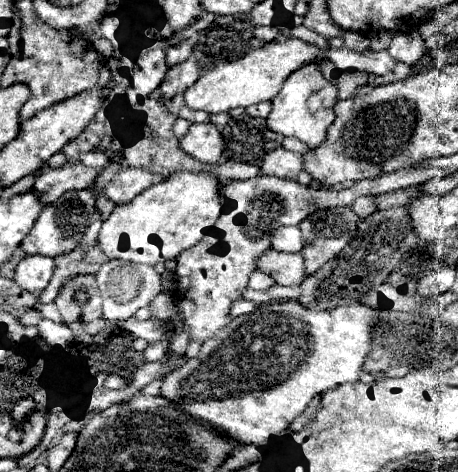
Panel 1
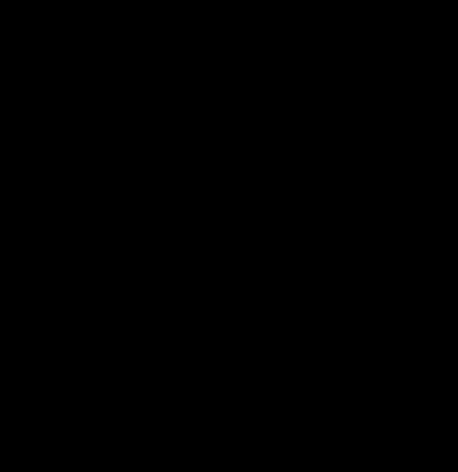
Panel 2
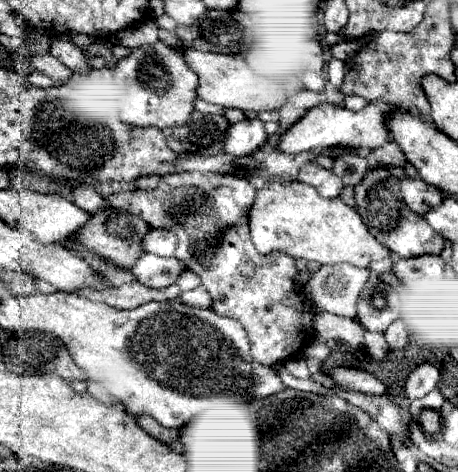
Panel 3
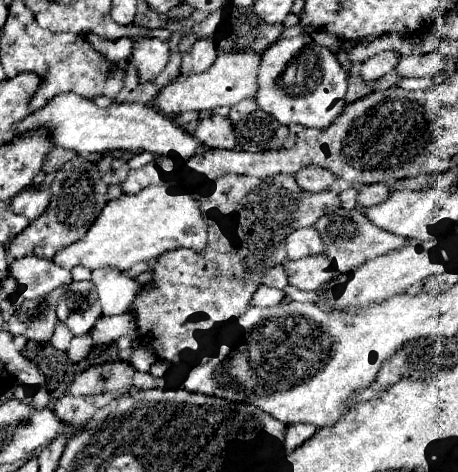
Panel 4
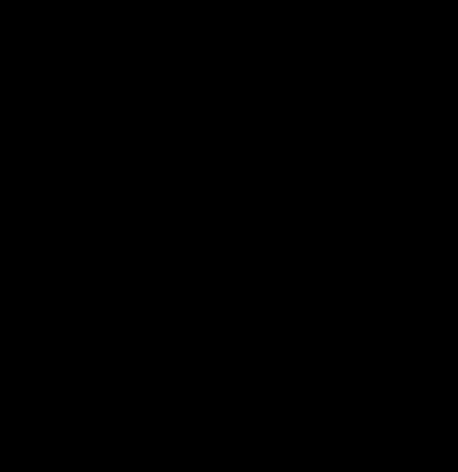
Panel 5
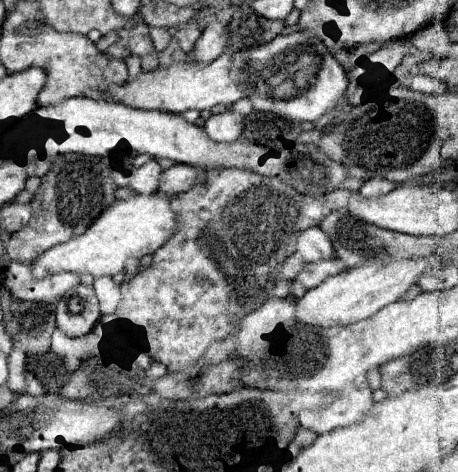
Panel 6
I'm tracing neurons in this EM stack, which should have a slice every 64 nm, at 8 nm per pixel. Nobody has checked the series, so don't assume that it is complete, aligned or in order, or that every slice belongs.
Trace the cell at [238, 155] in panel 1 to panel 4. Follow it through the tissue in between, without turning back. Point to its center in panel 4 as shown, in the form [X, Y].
[260, 132]

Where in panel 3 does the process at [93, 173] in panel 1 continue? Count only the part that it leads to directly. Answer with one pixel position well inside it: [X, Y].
[419, 197]

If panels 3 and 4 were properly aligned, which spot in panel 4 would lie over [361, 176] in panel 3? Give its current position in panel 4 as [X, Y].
[96, 176]

